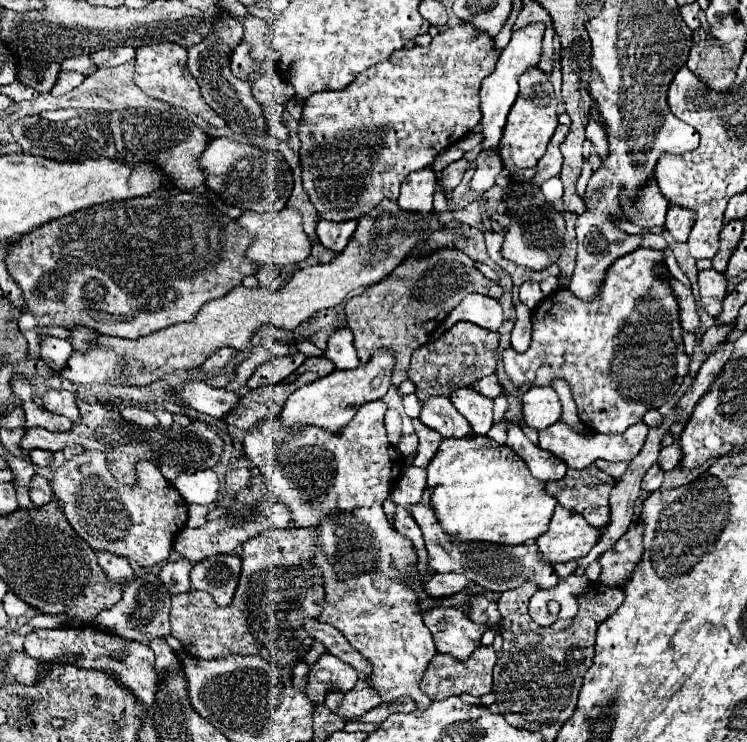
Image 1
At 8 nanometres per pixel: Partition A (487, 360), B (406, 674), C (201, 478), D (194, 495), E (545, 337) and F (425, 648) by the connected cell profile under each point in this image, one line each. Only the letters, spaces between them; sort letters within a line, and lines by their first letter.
A
B F
C D
E

